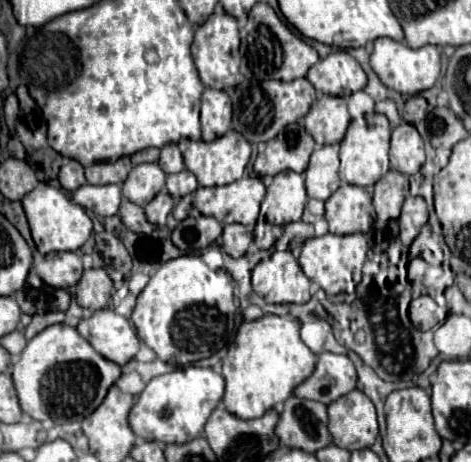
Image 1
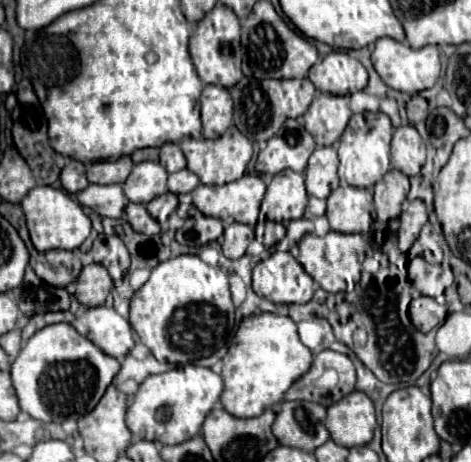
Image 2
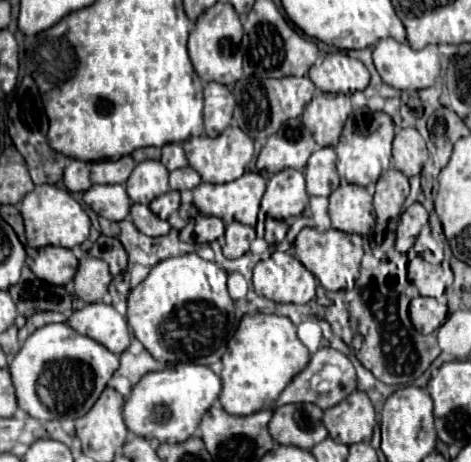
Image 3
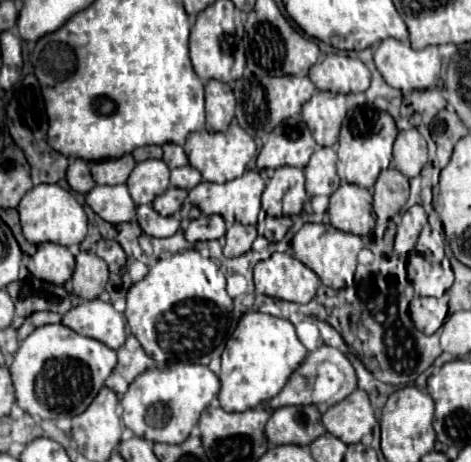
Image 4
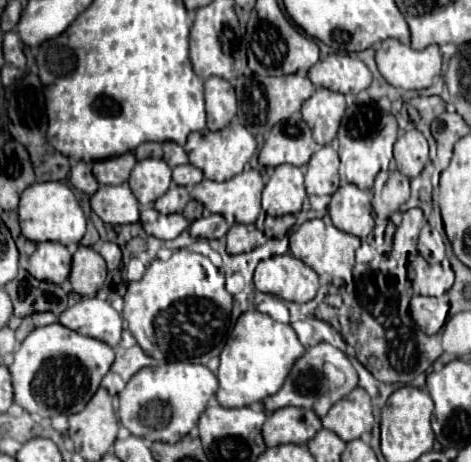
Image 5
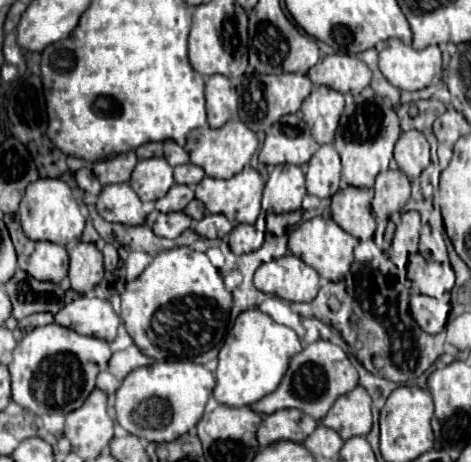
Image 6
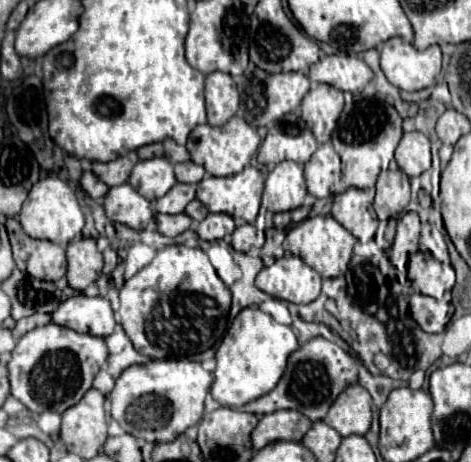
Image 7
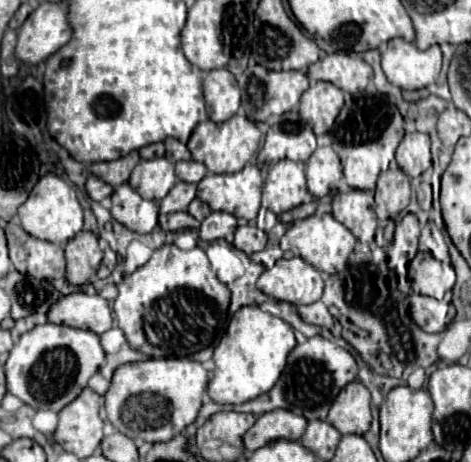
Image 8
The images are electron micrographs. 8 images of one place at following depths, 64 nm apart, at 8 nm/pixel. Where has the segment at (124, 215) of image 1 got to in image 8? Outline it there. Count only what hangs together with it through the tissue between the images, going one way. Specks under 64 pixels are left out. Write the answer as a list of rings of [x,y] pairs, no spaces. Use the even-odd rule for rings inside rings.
[[[174,212],[174,214],[160,214],[158,224],[164,232],[178,232],[186,228],[198,228],[200,222],[192,218],[188,212]]]

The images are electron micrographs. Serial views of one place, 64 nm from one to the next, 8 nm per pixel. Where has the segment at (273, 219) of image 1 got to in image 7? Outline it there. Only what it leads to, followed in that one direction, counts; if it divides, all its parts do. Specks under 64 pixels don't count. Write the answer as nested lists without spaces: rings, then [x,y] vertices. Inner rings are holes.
[[[280,162],[268,174],[262,206],[268,212],[288,212],[300,208],[306,194],[304,166],[298,162]]]

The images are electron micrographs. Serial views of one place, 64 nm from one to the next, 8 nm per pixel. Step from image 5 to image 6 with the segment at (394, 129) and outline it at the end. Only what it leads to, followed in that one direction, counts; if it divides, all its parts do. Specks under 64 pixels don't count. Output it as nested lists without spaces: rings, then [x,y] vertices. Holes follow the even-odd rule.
[[[348,102],[336,130],[336,150],[342,158],[342,180],[356,188],[372,188],[376,174],[382,170],[382,156],[392,158],[392,148],[400,136],[396,112],[378,102]]]

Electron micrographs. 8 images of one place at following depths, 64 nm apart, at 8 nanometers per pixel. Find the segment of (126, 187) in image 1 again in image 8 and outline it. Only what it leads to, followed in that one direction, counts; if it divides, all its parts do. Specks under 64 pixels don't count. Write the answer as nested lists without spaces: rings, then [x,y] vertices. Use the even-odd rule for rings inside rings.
[[[166,158],[140,160],[138,166],[132,170],[128,184],[132,184],[132,188],[142,198],[160,202],[170,192],[170,188],[176,184],[174,164],[168,162]]]

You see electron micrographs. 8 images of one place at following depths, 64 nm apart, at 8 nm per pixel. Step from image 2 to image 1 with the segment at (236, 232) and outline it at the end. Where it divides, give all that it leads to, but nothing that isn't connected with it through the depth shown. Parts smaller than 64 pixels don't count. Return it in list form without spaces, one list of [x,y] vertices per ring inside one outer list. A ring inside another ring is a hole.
[[[226,224],[224,232],[222,232],[222,248],[232,256],[232,258],[240,258],[244,256],[244,252],[248,250],[250,242],[254,240],[252,232],[242,226],[242,224]]]

